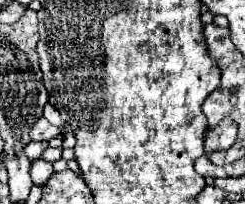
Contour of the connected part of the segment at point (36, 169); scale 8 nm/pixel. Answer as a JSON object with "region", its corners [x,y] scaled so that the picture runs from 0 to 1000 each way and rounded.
{"region":[[[171,779],[139,784],[127,809],[122,853],[135,897],[176,922],[200,868],[216,858],[216,809],[208,809],[208,794],[176,789]]]}

